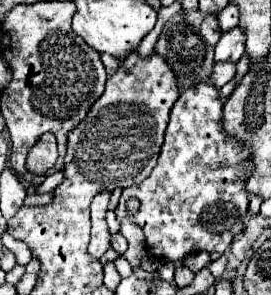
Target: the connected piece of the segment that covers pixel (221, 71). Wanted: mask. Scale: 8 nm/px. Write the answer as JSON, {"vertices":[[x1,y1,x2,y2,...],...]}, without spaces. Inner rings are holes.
{"vertices":[[215,63,213,73,211,73,211,83,215,87,223,87,225,83,229,83,233,79,233,75,235,75,235,65,231,65,231,63,225,63,225,65]]}

